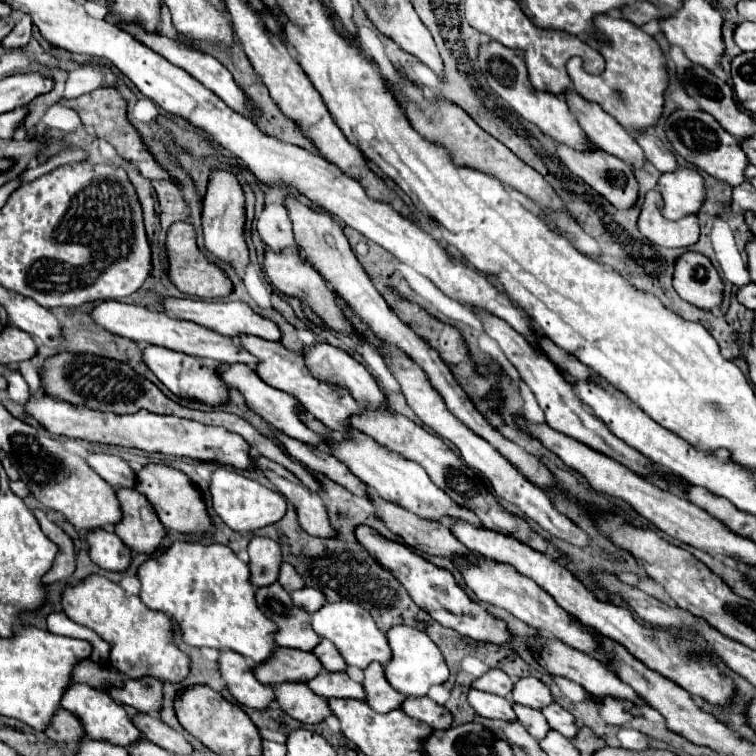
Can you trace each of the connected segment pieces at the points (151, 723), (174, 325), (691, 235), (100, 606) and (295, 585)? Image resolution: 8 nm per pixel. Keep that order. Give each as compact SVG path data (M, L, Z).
M136 713L134 715L134 725L136 729L152 743L156 743L158 747L172 751L172 753L190 753L192 745L172 727L168 727L164 721L160 721L154 715L146 715L146 713Z
M102 301L90 311L90 319L100 325L102 329L122 335L126 339L132 339L136 343L150 343L150 345L160 345L166 349L182 351L186 355L196 355L196 357L208 357L214 359L216 363L246 363L246 365L256 365L258 359L252 357L248 351L238 347L230 337L224 337L220 333L214 333L202 325L196 325L192 321L182 321L182 319L172 319L170 315L148 309L148 307L138 307L138 305L128 305L120 301Z
M648 191L638 217L640 233L660 247L688 247L698 241L700 223L696 215L686 215L670 221L662 215L662 197L658 191Z
M90 573L62 591L64 613L98 633L110 645L110 665L128 677L152 675L160 681L182 681L188 675L188 657L172 643L172 623L166 613L148 609L140 597L128 595L118 583Z
M282 563L280 565L280 575L278 575L278 583L290 593L290 591L296 591L300 587L304 587L304 581L302 577L294 571L294 567L290 563Z

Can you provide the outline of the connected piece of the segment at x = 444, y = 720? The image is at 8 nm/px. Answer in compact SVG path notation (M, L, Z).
M410 697L402 703L402 711L408 717L428 723L432 729L448 729L452 725L452 715L428 697Z

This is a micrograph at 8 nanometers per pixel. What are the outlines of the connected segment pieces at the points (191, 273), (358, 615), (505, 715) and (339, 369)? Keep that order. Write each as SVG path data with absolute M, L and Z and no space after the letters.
M174 223L166 237L166 255L168 255L168 279L186 295L202 297L202 299L216 299L226 297L232 291L230 279L224 275L222 269L212 265L196 245L196 233L190 223Z
M350 601L326 603L322 609L318 609L318 613L310 615L310 623L312 623L312 629L320 637L330 639L336 645L336 649L344 657L346 665L366 669L366 665L370 665L372 661L386 665L390 659L390 647L386 643L386 635L376 627L372 615L366 609L362 609L360 605L354 605Z
M470 689L468 703L482 717L500 719L500 721L514 721L516 719L516 715L512 711L512 701L508 701L506 697L498 697L494 693L482 693L478 689Z
M316 343L316 345L306 345L304 351L302 351L302 357L306 357L306 367L310 369L310 373L316 379L348 389L352 393L352 397L358 401L358 405L372 407L372 409L380 409L380 407L386 405L386 399L384 399L380 387L376 385L374 377L368 373L368 369L362 363L358 363L346 351L342 351L342 349L338 349L338 347L330 345L330 343Z

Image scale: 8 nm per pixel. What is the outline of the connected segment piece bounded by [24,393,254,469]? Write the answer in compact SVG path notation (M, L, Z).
M40 393L30 395L28 403L24 405L26 415L36 419L46 431L52 435L64 435L64 437L78 437L94 443L106 443L106 445L122 445L122 447L138 447L144 451L160 451L168 455L180 455L180 457L192 457L198 461L216 461L220 465L232 465L236 469L252 469L252 457L250 457L250 445L222 429L222 427L208 427L200 425L190 419L180 419L174 415L156 415L150 411L138 411L134 415L114 415L114 413L100 413L86 407L76 407L66 401L54 399L52 395Z

